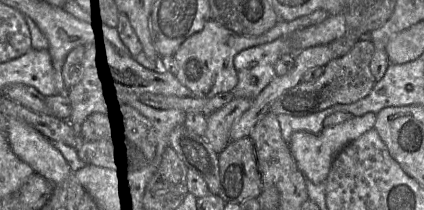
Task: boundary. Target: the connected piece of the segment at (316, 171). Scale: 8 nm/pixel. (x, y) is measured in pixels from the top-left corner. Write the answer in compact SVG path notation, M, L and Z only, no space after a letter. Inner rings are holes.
M369 112L362 116L353 116L339 125L324 127L319 134L311 134L304 131L295 132L291 136L288 145L300 172L314 184L324 182L337 154L350 142L374 128L376 118L377 114Z

